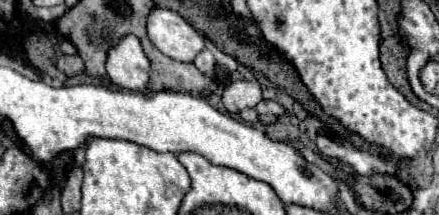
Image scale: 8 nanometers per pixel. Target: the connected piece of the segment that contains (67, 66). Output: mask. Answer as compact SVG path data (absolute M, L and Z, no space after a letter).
M59 55L55 61L55 67L61 69L67 77L75 77L79 73L83 73L83 61L79 55Z

